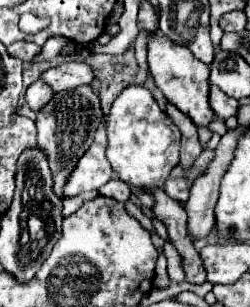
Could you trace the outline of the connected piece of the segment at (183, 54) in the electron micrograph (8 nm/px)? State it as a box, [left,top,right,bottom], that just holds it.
[149,34,215,126]

